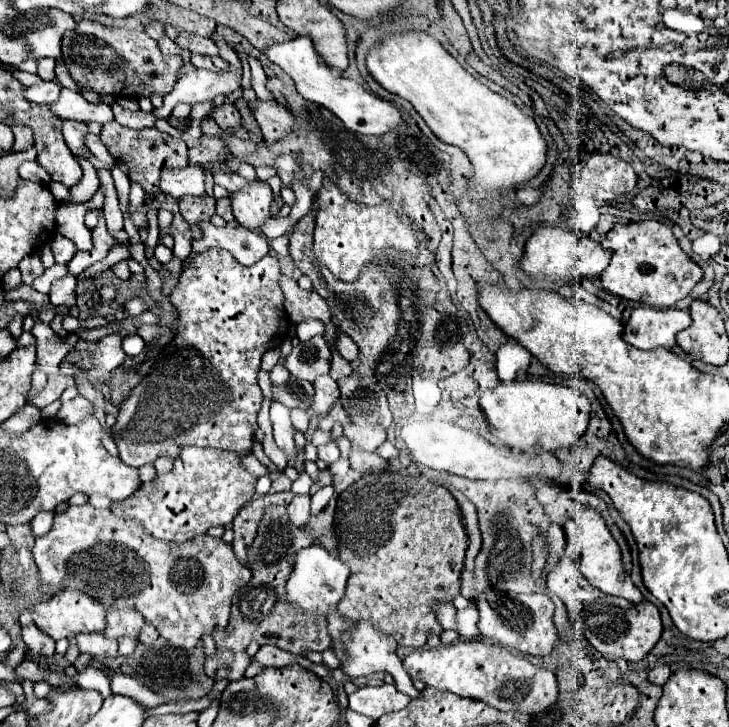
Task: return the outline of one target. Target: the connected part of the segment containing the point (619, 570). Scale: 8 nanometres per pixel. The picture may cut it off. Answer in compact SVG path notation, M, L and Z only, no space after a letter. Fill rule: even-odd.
M581 506L575 520L577 520L579 530L581 530L581 534L583 534L583 548L581 548L579 566L581 566L581 572L585 574L585 578L587 578L595 588L599 588L601 592L605 592L605 594L609 594L609 596L625 598L625 600L631 602L631 604L641 604L641 602L643 602L643 594L641 594L639 588L631 582L629 574L623 570L619 544L615 542L615 538L613 538L611 532L607 530L605 520L601 518L601 514L599 514L597 510L589 508L589 506Z

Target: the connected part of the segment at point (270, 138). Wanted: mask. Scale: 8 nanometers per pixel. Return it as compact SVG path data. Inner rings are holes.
M255 100L253 104L249 104L249 108L267 142L275 142L291 132L293 116L283 104L279 104L277 100Z

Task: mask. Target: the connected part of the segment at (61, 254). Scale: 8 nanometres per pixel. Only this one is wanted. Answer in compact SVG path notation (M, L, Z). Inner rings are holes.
M57 234L57 236L51 240L51 250L53 250L53 254L55 254L55 260L57 260L57 262L67 264L67 262L75 256L77 246L75 246L69 238L65 238L65 236Z

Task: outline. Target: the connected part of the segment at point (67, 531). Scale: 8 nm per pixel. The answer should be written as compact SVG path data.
M89 502L83 506L69 506L65 512L55 514L53 528L35 540L33 558L39 568L41 584L51 588L51 594L61 588L77 588L105 606L125 600L125 606L139 610L163 638L187 650L195 648L203 634L227 626L233 594L251 580L249 568L235 558L231 544L225 544L221 538L199 534L181 544L165 542L147 534L139 522L115 516L111 508L95 508Z

